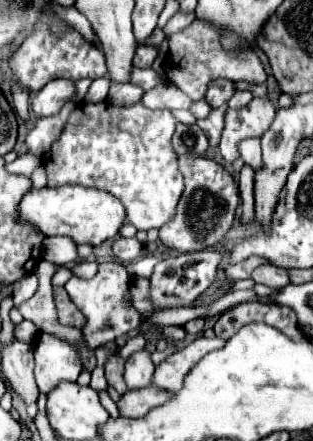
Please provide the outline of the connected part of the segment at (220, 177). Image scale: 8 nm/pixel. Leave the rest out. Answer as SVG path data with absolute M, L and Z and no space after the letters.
M179 157L179 167L185 177L185 191L177 205L177 215L159 231L159 239L167 249L175 251L201 251L219 245L229 233L237 207L239 207L239 187L233 175L219 163L207 157Z

